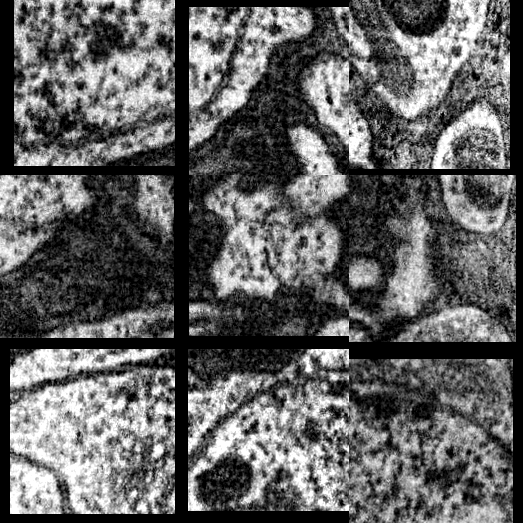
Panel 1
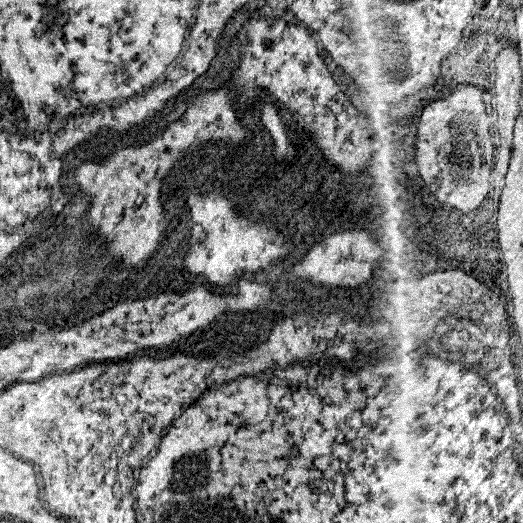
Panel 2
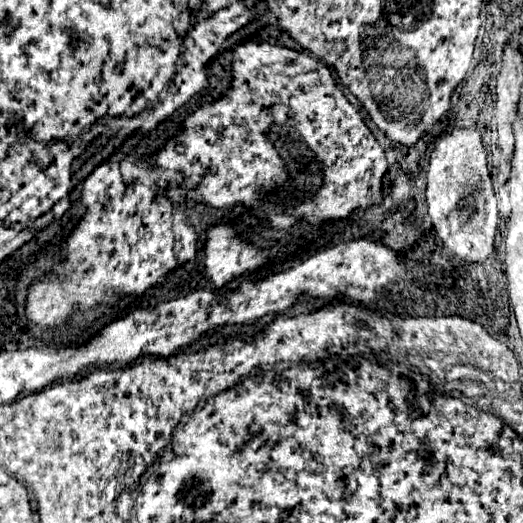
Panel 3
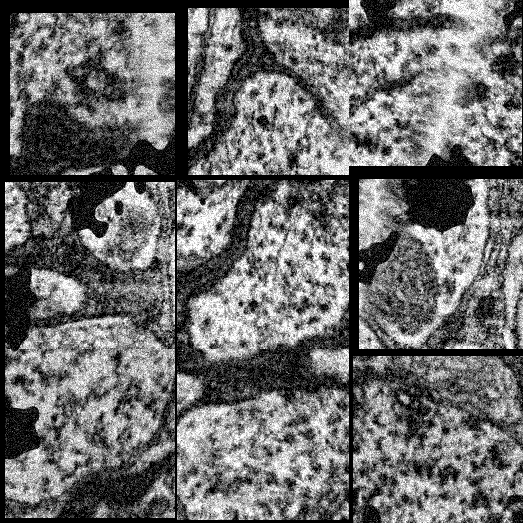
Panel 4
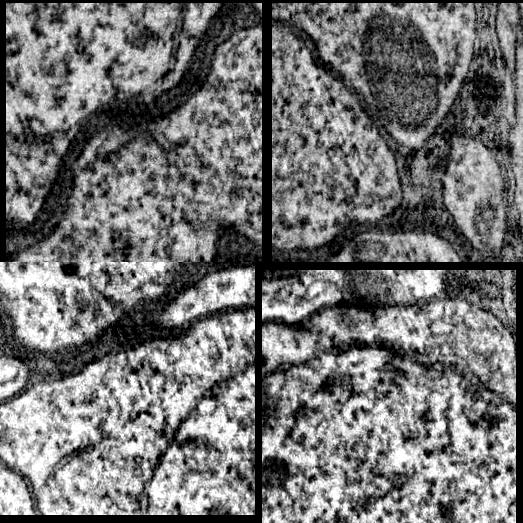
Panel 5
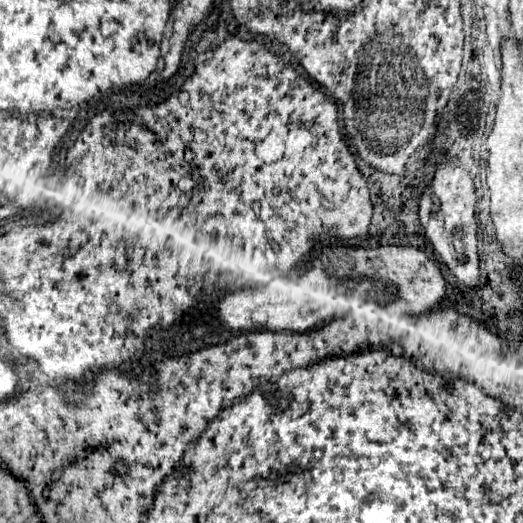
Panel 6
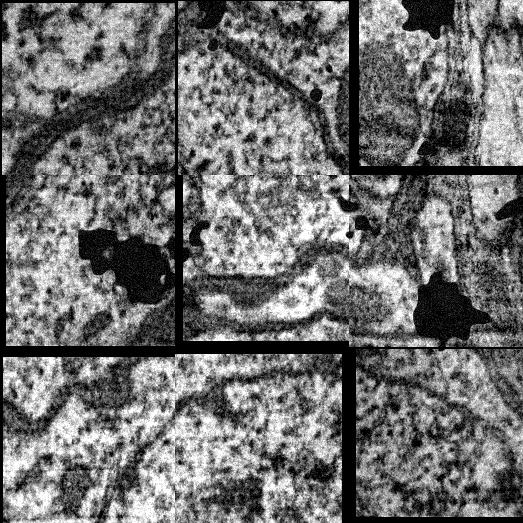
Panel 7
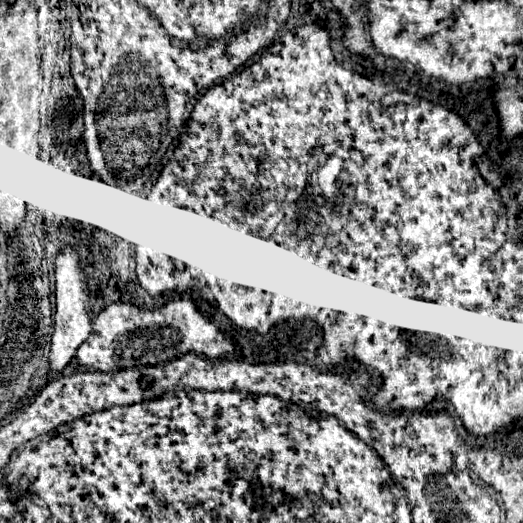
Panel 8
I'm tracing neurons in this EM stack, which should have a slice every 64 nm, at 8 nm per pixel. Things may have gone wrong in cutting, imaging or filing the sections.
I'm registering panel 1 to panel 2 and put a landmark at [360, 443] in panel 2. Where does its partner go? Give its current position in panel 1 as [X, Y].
[372, 470]

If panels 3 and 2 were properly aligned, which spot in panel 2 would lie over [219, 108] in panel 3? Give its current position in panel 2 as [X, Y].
[214, 87]

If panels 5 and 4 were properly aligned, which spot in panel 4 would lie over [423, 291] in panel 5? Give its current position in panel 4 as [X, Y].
[78, 312]

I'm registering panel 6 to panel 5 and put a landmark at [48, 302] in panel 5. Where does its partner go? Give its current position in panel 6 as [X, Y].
[57, 303]

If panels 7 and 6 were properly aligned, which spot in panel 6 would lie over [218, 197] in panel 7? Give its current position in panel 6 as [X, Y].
[229, 192]

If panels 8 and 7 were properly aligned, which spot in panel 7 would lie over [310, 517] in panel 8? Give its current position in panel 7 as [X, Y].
[204, 515]

